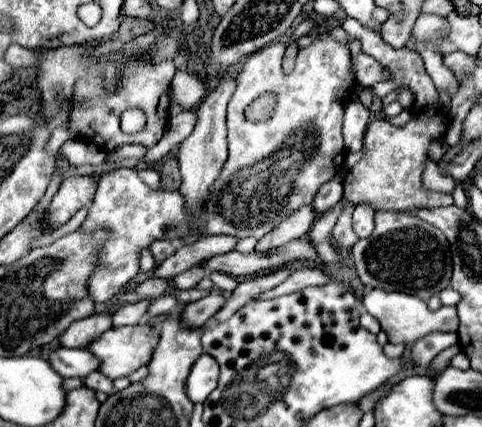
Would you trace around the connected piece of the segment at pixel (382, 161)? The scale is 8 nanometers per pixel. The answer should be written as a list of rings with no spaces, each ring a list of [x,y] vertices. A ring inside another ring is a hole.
[[[437,111],[435,117],[417,113],[417,119],[413,119],[413,123],[407,123],[405,127],[393,127],[385,119],[371,121],[363,139],[367,147],[365,157],[347,171],[343,179],[343,197],[353,205],[367,203],[375,211],[407,211],[417,207],[433,209],[453,205],[451,195],[427,191],[421,187],[421,171],[427,159],[427,147],[433,139],[445,135],[447,125],[449,121],[441,111]]]

